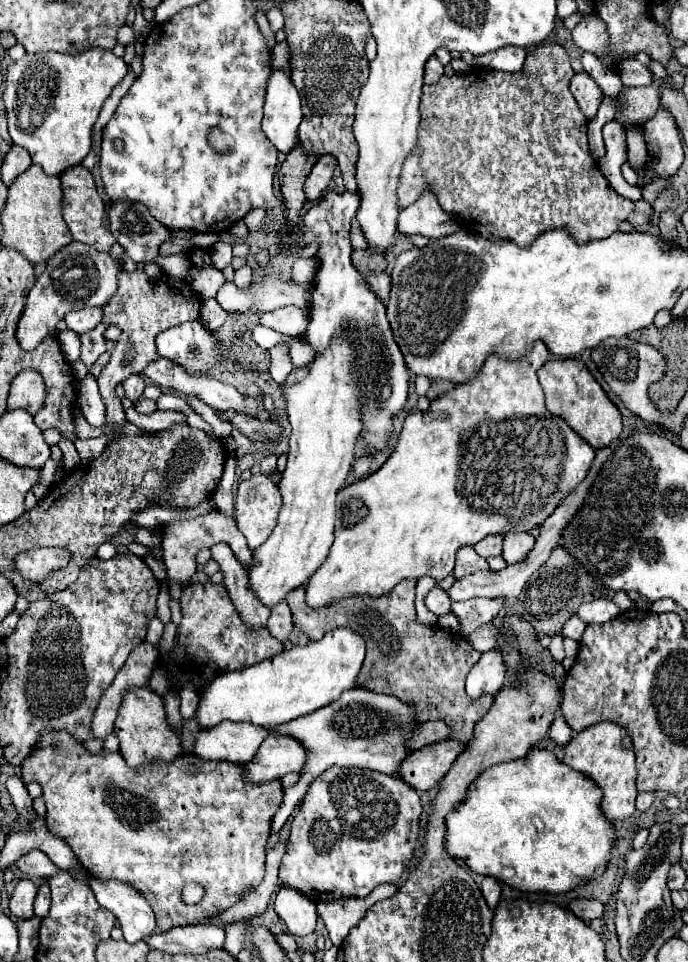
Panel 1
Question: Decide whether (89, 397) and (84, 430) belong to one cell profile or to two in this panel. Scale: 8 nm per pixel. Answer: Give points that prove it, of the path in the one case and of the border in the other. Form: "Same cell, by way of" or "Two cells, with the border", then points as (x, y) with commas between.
Two cells, with the border (77, 404), (81, 407), (82, 414), (84, 415), (84, 418), (86, 418), (86, 422), (88, 422), (90, 426), (101, 428), (105, 425)

